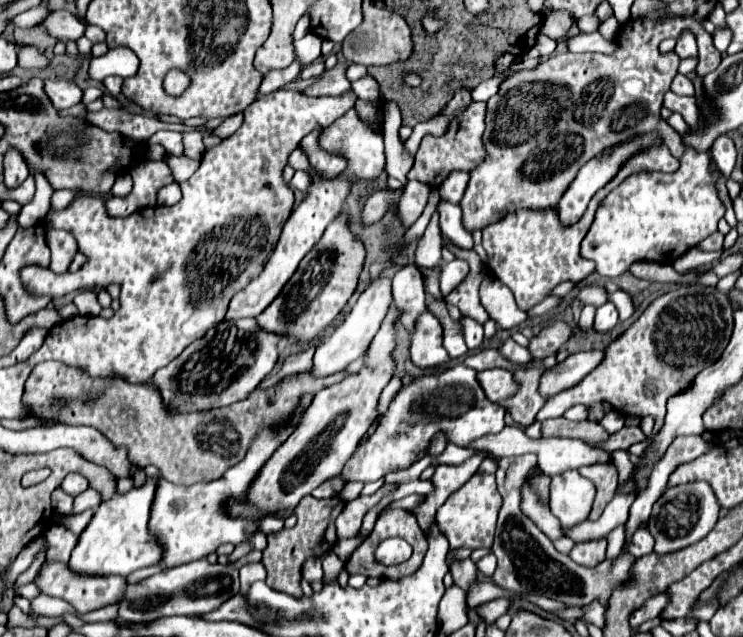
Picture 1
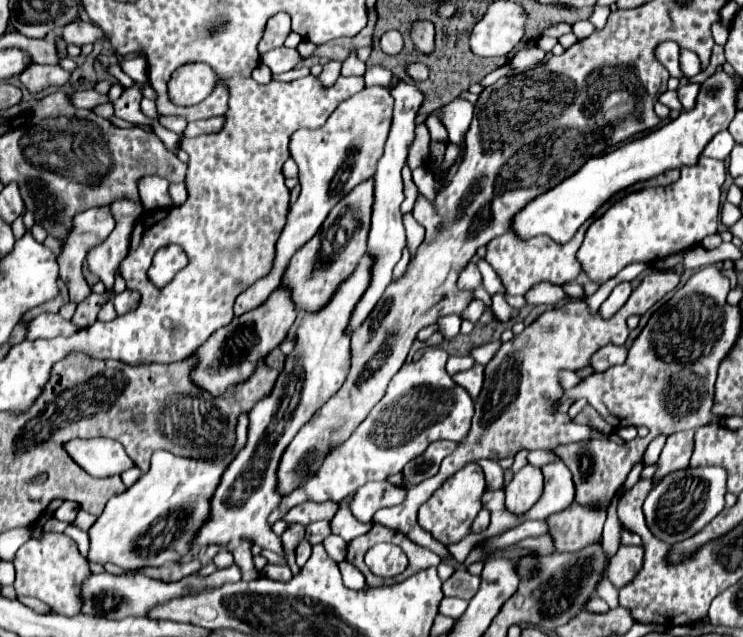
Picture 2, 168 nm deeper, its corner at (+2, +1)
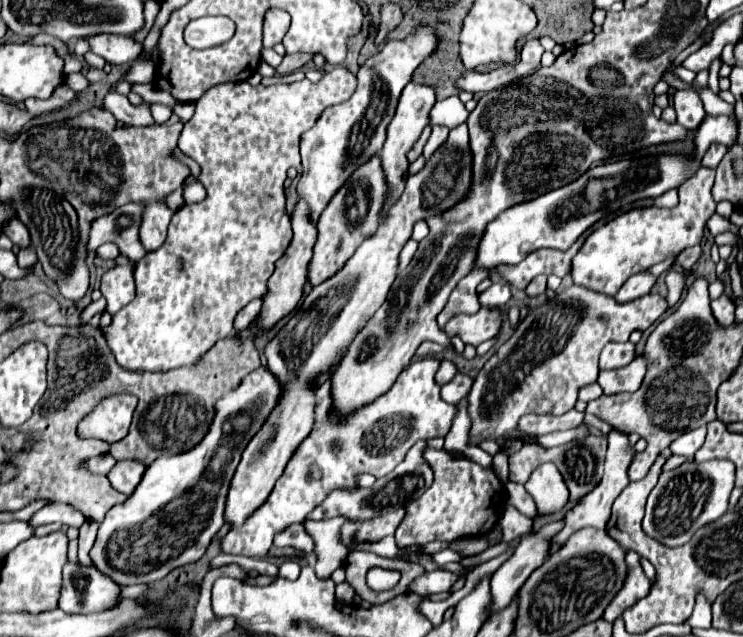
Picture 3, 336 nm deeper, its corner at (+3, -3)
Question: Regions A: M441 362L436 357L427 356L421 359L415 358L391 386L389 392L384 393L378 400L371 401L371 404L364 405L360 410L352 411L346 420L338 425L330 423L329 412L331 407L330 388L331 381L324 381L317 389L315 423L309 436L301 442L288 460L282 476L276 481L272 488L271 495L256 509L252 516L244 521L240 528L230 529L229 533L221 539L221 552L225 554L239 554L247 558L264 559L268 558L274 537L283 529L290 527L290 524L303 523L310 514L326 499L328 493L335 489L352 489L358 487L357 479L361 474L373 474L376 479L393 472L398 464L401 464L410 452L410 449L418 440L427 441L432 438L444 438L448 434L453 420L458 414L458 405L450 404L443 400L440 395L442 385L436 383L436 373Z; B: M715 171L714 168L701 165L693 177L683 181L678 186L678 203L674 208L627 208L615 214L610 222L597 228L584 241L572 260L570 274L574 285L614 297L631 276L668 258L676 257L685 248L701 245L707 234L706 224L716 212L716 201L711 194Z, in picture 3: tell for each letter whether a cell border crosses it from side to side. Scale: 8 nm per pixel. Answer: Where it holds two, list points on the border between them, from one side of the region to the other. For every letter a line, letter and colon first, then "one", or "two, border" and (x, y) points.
A: one
B: one

